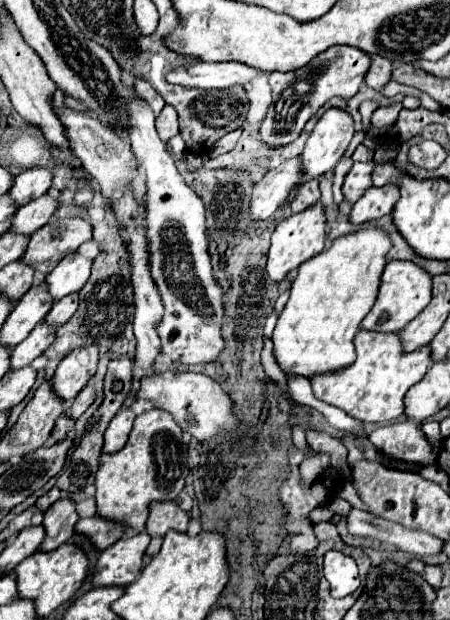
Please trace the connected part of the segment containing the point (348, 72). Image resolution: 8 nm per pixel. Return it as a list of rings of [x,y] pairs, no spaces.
[[[333,46],[321,52],[309,66],[297,72],[271,72],[269,84],[273,88],[273,102],[259,128],[261,142],[269,148],[281,148],[295,142],[307,124],[307,120],[331,98],[353,98],[363,84],[369,70],[369,56],[351,46]]]

